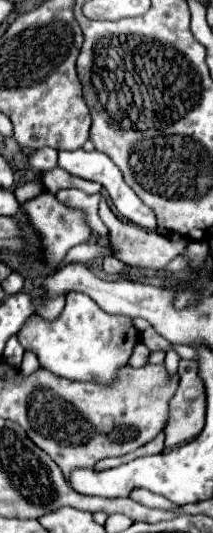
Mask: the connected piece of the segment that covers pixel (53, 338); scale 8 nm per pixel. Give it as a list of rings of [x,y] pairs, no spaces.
[[[69,293],[63,313],[55,321],[47,321],[39,315],[29,321],[17,333],[25,351],[37,355],[39,365],[59,377],[71,381],[111,381],[119,365],[127,365],[133,345],[139,341],[139,331],[131,319],[105,313],[91,297],[83,293]]]

